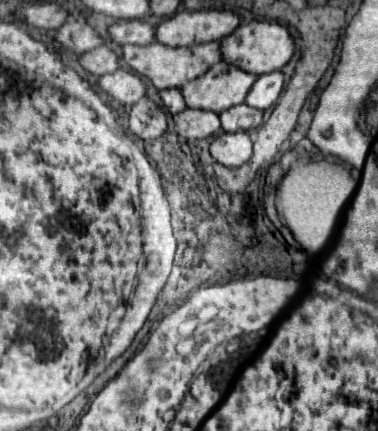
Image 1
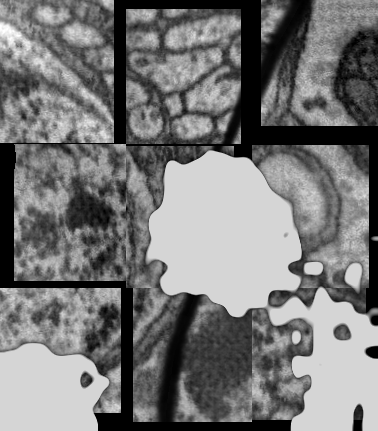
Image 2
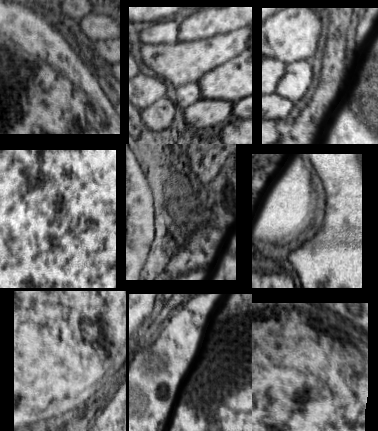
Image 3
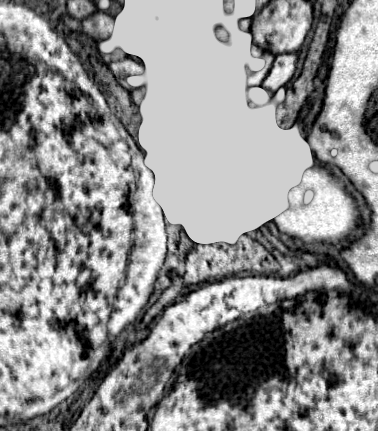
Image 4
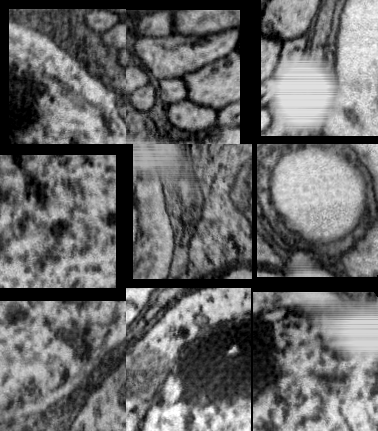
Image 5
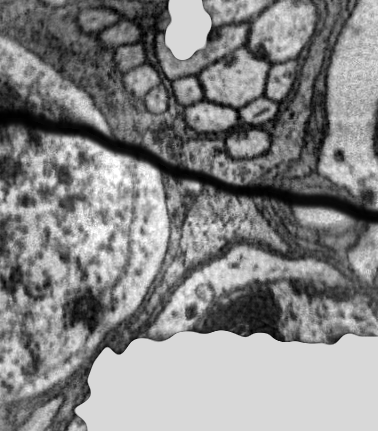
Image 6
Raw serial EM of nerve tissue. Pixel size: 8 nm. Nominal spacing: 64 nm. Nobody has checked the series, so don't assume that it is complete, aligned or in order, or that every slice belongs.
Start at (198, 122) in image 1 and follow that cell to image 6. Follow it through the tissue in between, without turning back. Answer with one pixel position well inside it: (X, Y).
(206, 117)

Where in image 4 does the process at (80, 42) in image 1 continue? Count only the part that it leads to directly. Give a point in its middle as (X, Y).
(100, 27)

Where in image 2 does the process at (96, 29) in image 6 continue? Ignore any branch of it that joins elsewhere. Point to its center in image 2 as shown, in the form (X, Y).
(48, 15)

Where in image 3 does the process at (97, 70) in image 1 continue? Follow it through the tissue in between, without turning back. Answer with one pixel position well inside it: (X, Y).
(113, 52)

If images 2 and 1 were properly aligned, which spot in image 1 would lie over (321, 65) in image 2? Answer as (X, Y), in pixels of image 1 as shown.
(350, 97)

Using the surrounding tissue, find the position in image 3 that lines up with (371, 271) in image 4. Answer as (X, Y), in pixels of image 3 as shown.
(316, 280)

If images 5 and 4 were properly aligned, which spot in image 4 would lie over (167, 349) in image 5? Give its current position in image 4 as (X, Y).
(173, 348)

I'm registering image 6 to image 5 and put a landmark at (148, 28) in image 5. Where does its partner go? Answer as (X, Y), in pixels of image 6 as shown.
(157, 26)

